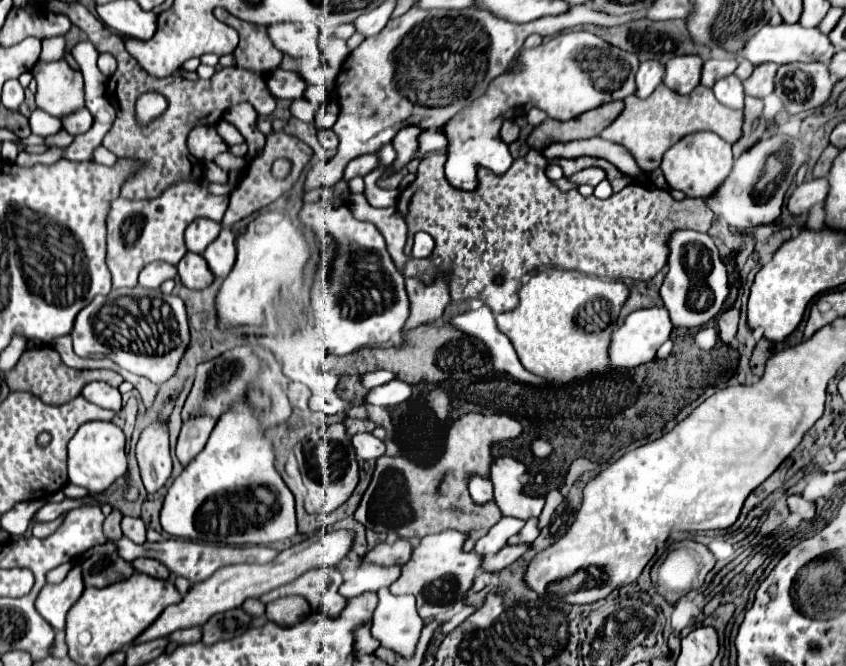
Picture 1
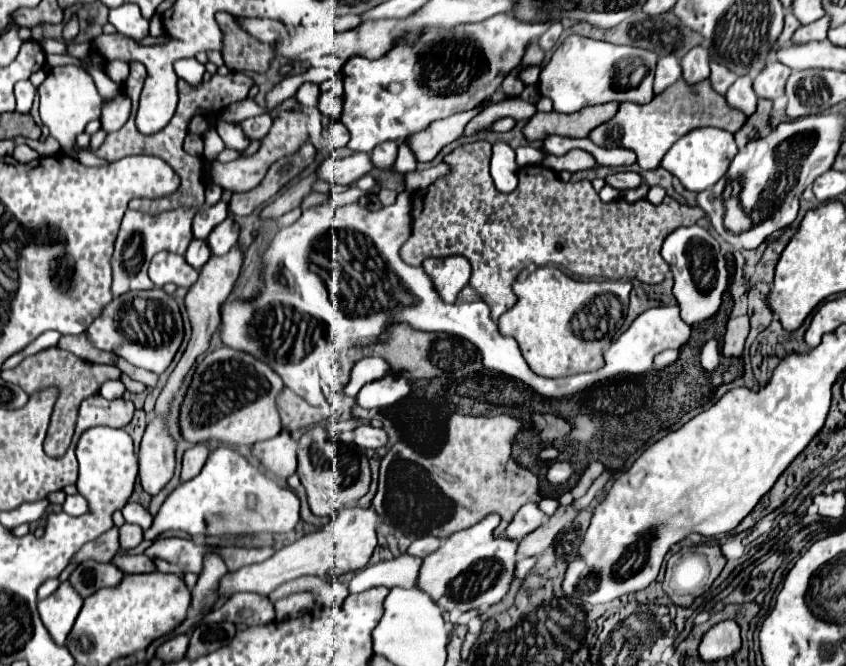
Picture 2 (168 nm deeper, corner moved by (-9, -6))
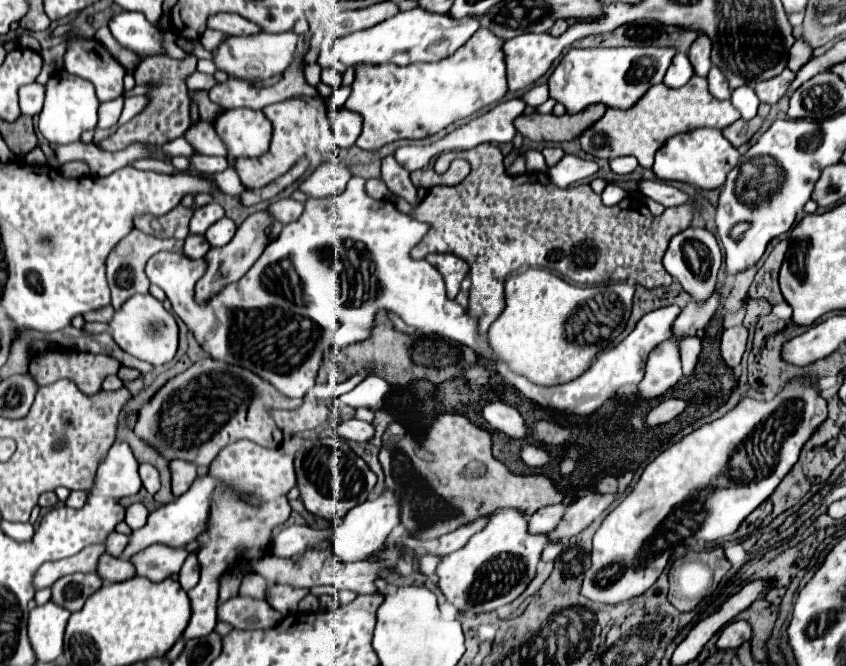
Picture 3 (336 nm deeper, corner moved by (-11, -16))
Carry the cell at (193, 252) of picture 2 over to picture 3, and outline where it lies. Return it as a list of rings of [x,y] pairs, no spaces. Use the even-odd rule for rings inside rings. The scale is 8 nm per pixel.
[[[187,236],[185,238],[185,246],[183,246],[183,252],[185,252],[185,256],[187,258],[191,258],[191,260],[201,260],[201,258],[205,258],[205,254],[209,252],[209,244],[207,244],[207,240],[205,240],[205,236]]]

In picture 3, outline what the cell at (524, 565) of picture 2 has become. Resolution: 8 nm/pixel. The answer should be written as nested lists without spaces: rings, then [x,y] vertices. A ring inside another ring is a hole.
[[[549,542],[545,546],[541,558],[544,562],[555,560],[559,557],[559,554],[561,554],[562,551],[563,545],[560,542]]]

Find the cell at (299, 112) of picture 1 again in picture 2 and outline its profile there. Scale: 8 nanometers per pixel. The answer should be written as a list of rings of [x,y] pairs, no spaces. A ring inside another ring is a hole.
[[[305,82],[305,84],[301,84],[299,90],[297,90],[297,100],[299,100],[301,104],[305,104],[305,106],[317,106],[317,104],[319,104],[319,94],[321,94],[321,90],[319,90],[317,84]]]

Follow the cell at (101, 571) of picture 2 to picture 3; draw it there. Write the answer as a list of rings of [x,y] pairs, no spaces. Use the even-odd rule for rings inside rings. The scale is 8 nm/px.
[[[71,574],[71,576],[63,576],[55,582],[53,590],[53,598],[51,602],[77,612],[83,608],[85,600],[95,594],[99,588],[103,586],[103,580],[99,574]]]

